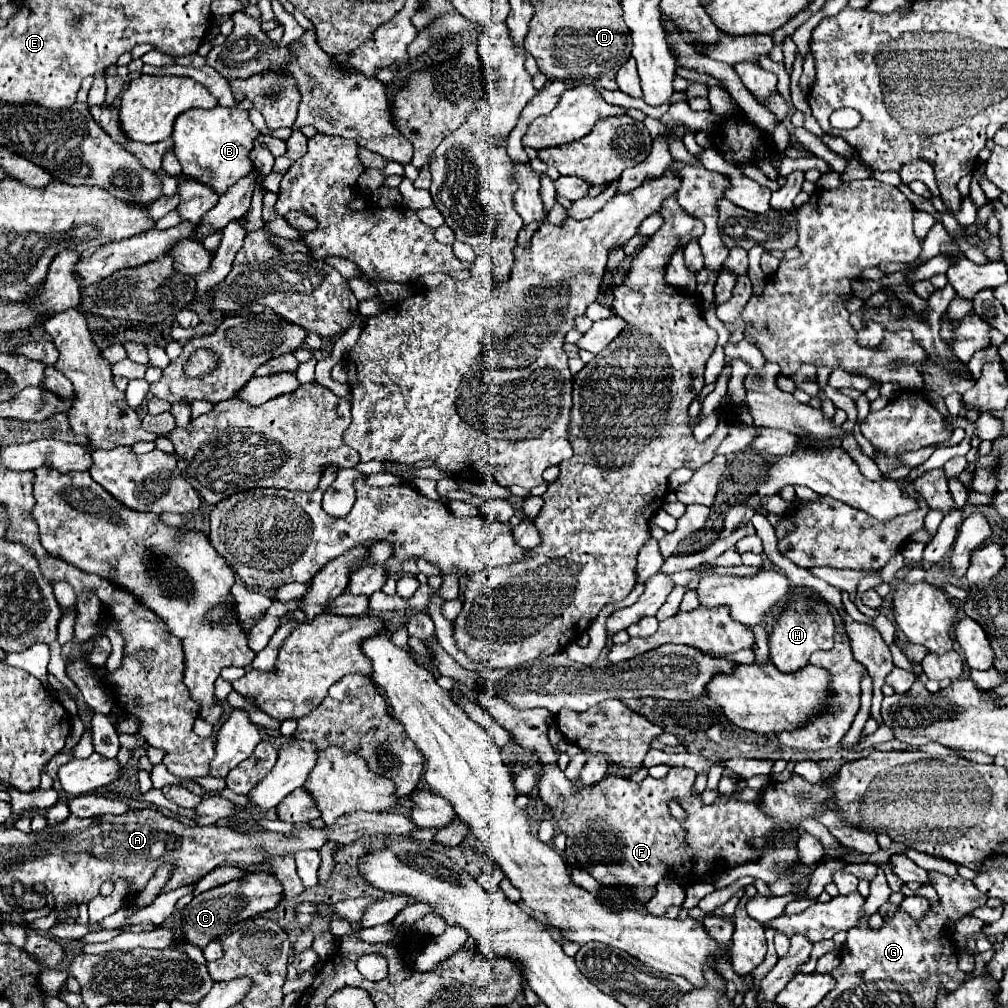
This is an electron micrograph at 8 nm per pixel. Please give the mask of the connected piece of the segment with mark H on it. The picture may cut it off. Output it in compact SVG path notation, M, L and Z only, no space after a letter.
M794 594L788 606L780 612L774 628L768 636L770 660L782 672L796 672L808 664L808 658L816 650L830 650L834 646L834 618L828 604L814 594Z

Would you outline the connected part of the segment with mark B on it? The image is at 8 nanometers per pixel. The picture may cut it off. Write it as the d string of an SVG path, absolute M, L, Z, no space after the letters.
M216 106L212 110L192 108L178 116L174 124L174 154L178 156L184 176L198 180L210 186L218 196L222 196L230 186L234 186L240 178L252 172L250 150L254 148L254 140L260 132L250 122L250 116L244 108L222 108Z

